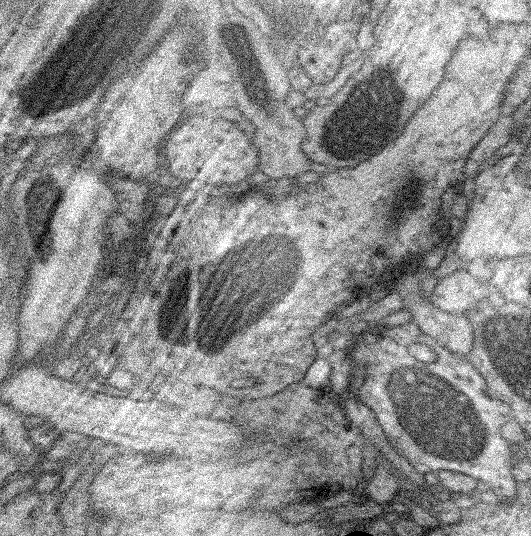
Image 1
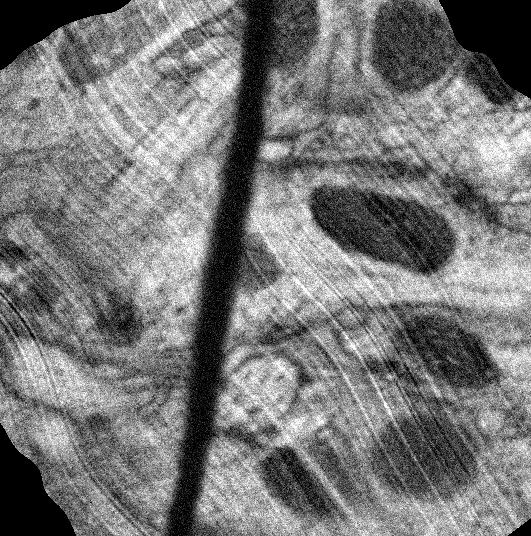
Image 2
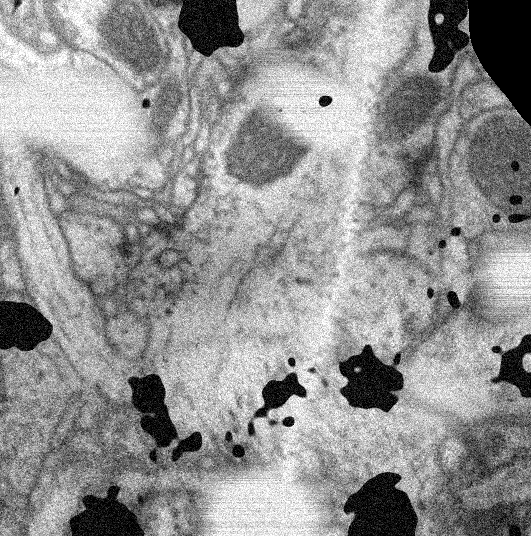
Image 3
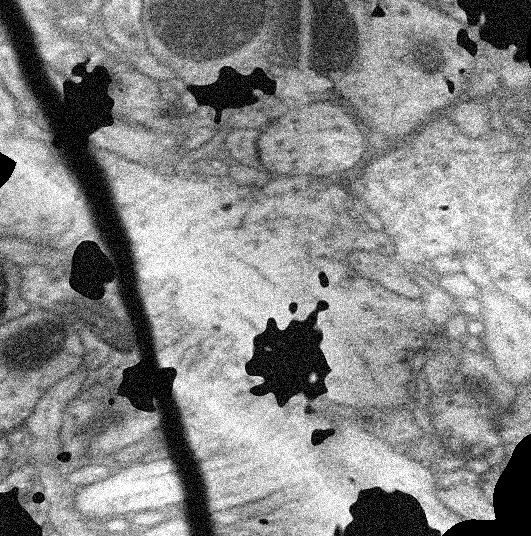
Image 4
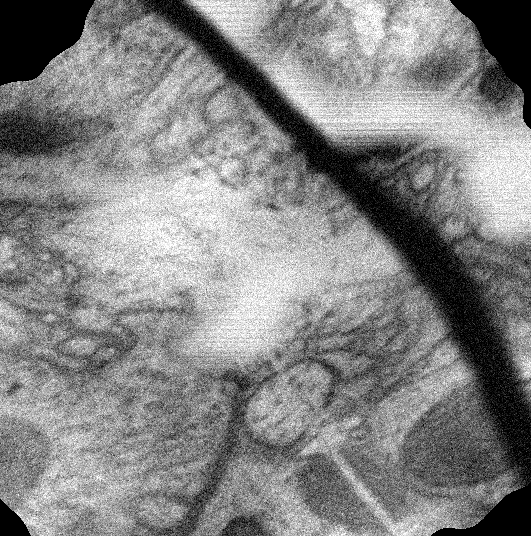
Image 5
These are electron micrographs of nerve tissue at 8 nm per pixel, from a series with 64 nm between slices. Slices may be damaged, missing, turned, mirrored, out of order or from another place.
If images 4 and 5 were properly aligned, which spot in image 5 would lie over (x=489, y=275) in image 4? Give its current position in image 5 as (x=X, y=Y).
(x=58, y=367)

